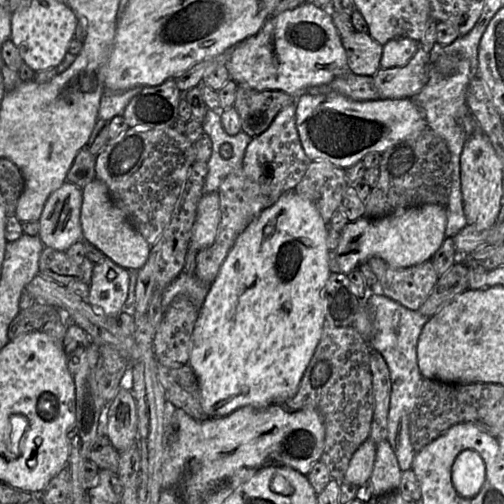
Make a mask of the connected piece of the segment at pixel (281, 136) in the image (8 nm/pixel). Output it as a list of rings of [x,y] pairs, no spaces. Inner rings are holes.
[[[296,102],[280,110],[270,126],[252,138],[244,154],[242,169],[245,175],[260,186],[261,193],[271,203],[275,203],[284,193],[294,191],[312,162],[301,145],[295,114]]]

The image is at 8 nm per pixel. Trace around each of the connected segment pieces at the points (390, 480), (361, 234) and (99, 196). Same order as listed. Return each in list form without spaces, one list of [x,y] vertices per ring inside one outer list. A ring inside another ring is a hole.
[[[387,440],[376,444],[376,458],[370,477],[373,496],[379,497],[388,492],[398,491],[403,471],[397,457]]]
[[[437,204],[397,209],[381,218],[363,216],[348,222],[341,231],[341,239],[335,250],[340,271],[347,275],[372,257],[381,258],[394,269],[430,261],[446,238],[446,223],[446,207]]]
[[[95,178],[82,188],[82,196],[80,221],[83,240],[96,246],[106,257],[125,269],[142,268],[149,257],[151,246],[115,204],[107,186]]]

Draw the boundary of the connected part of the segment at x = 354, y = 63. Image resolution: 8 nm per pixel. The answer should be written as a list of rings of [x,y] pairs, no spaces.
[[[355,32],[342,39],[348,69],[357,75],[374,76],[380,69],[383,46],[368,33]]]

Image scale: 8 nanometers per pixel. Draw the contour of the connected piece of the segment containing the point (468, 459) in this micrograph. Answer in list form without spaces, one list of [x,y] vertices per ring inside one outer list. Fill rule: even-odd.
[[[466,449],[457,456],[452,466],[452,482],[461,497],[475,497],[481,490],[485,478],[485,463],[477,451]]]

